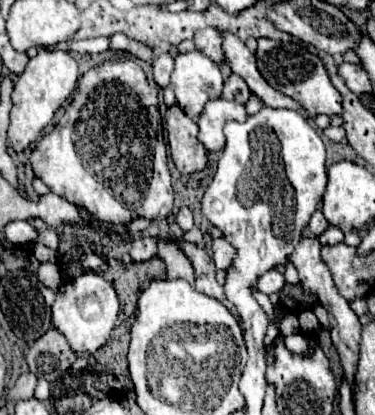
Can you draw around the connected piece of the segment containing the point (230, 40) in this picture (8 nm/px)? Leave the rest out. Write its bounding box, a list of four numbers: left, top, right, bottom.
[220,32,302,112]

